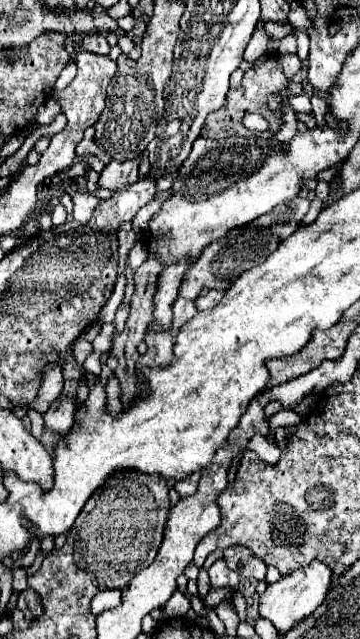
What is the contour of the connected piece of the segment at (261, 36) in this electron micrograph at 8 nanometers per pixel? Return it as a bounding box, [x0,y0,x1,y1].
[244,25,270,61]

